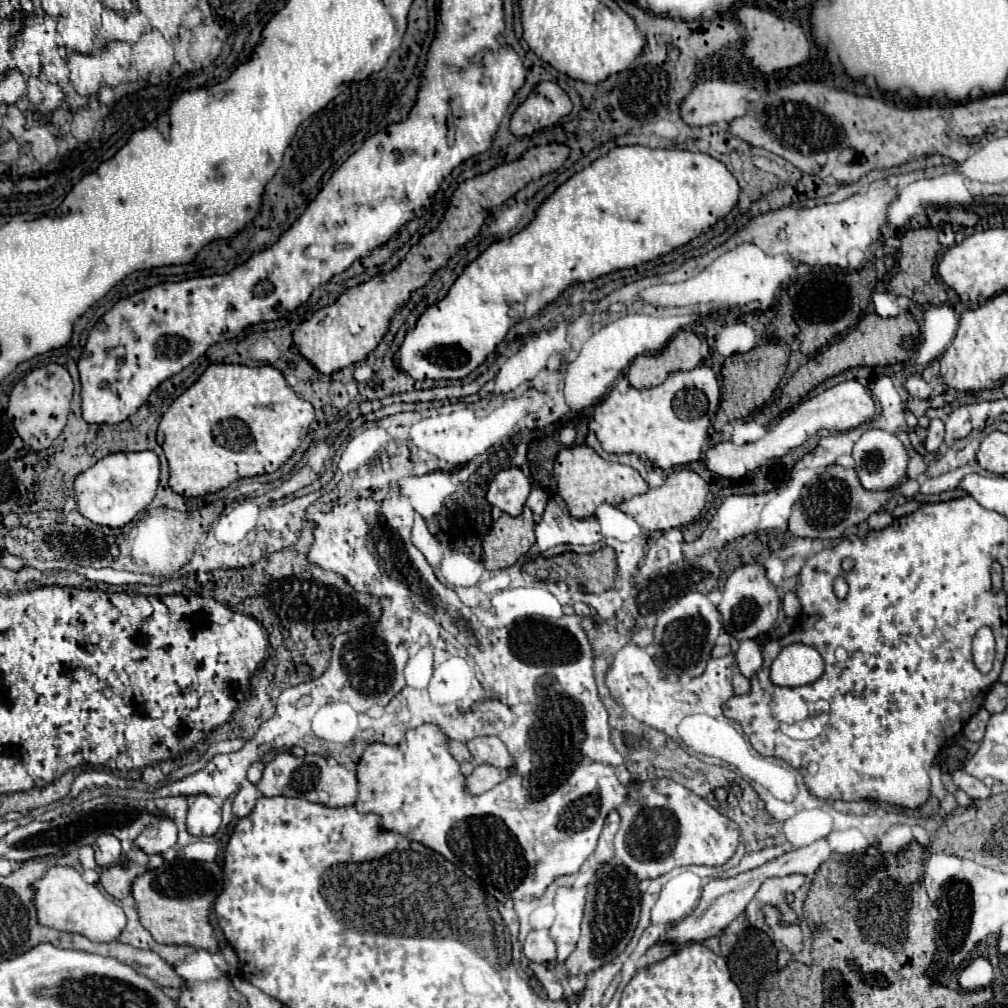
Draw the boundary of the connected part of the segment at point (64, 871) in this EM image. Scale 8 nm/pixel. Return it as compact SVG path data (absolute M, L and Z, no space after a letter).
M70 865L48 867L46 875L34 881L34 885L36 885L36 893L32 897L32 903L36 905L40 925L48 925L52 929L60 929L68 933L80 933L90 941L98 941L98 943L116 941L122 929L126 927L126 915L122 907L116 905L112 899L104 897L96 885L86 883L82 875Z

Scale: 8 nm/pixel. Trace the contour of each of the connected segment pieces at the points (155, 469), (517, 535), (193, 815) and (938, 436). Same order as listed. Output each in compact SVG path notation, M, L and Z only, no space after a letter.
M154 451L112 453L100 459L94 467L80 473L74 481L78 511L92 523L106 527L124 527L140 513L156 495L160 479L160 459Z
M528 507L518 517L504 513L482 541L486 567L490 571L510 567L520 555L528 553L528 549L536 543L534 525L536 523Z
M196 795L188 809L188 819L186 819L188 833L196 837L214 835L220 823L222 823L220 805L208 795Z
M932 419L928 427L928 435L924 441L924 447L928 453L936 453L944 441L944 422L940 419Z

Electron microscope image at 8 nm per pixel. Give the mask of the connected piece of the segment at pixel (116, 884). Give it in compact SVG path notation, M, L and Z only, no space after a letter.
M132 847L130 851L124 851L120 855L120 861L108 869L100 871L100 885L116 899L124 899L130 895L132 881L156 867L160 867L164 859L160 855L148 855L140 851L138 847Z

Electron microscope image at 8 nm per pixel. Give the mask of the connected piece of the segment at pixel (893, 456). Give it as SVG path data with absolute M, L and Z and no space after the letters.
M870 429L866 431L854 445L852 457L856 461L856 473L860 477L860 483L864 489L868 491L886 491L890 487L894 487L896 483L900 483L900 479L906 473L906 449L902 445L902 441L894 435L894 433L886 433L882 429Z

